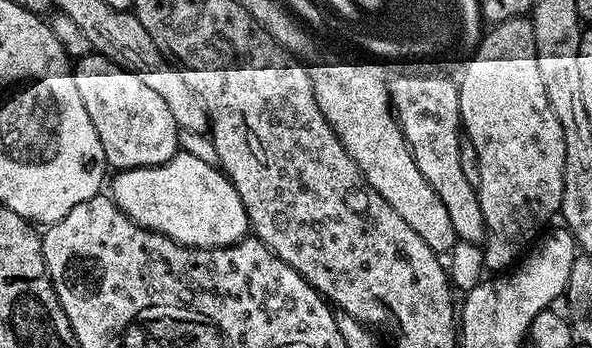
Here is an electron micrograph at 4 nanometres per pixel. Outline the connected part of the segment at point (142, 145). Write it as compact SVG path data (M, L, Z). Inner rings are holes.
M100 54L82 56L73 68L75 90L79 90L79 98L83 98L83 107L87 110L87 118L91 118L91 126L95 126L95 134L99 134L99 142L103 142L103 154L106 165L113 170L126 168L146 168L165 164L177 155L179 145L177 136L179 129L175 118L171 118L171 110L167 110L167 102L139 78L139 74L128 72L125 68L111 63L107 57Z

